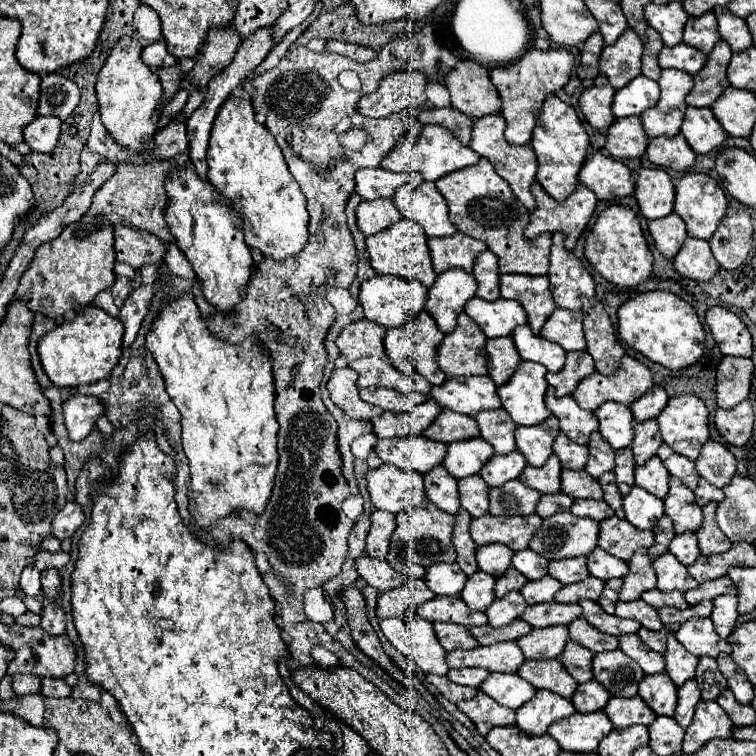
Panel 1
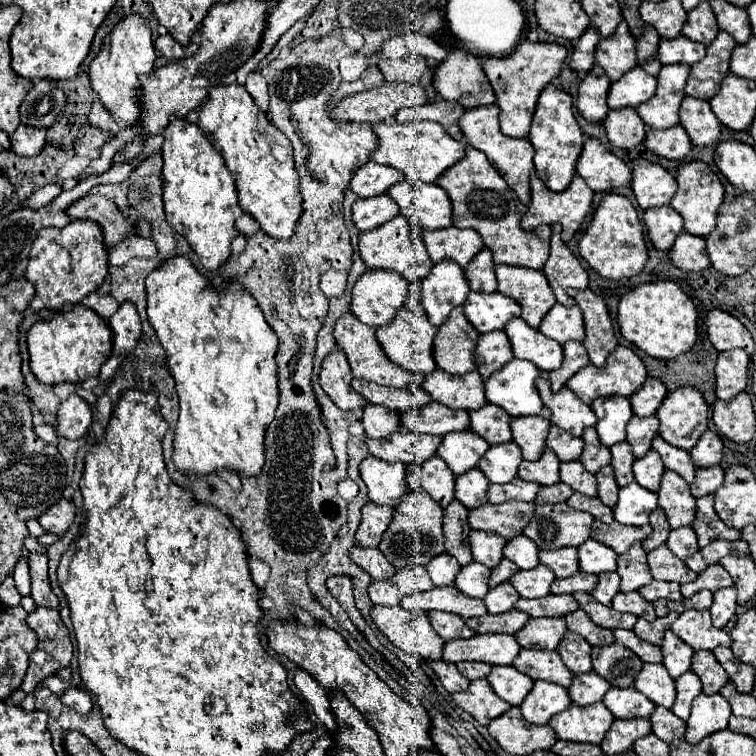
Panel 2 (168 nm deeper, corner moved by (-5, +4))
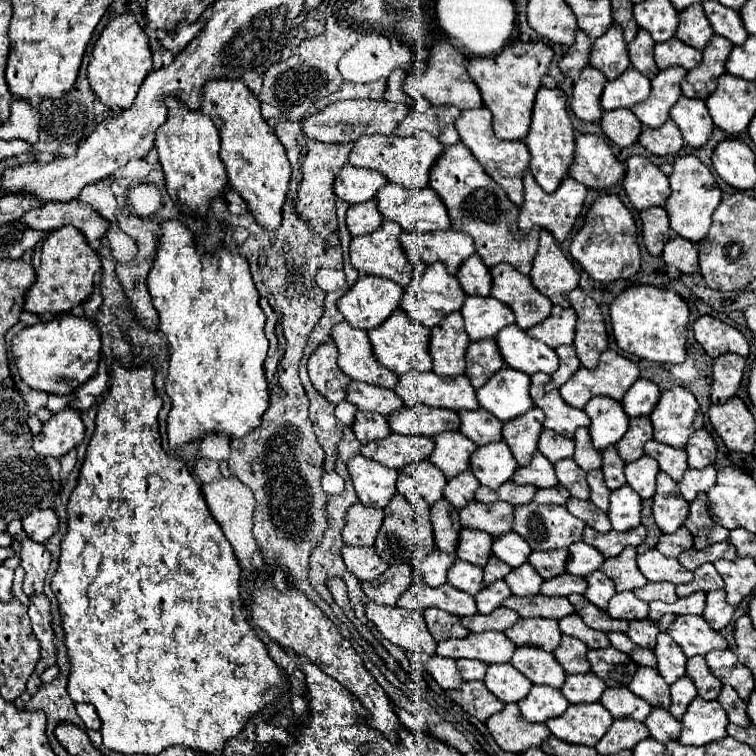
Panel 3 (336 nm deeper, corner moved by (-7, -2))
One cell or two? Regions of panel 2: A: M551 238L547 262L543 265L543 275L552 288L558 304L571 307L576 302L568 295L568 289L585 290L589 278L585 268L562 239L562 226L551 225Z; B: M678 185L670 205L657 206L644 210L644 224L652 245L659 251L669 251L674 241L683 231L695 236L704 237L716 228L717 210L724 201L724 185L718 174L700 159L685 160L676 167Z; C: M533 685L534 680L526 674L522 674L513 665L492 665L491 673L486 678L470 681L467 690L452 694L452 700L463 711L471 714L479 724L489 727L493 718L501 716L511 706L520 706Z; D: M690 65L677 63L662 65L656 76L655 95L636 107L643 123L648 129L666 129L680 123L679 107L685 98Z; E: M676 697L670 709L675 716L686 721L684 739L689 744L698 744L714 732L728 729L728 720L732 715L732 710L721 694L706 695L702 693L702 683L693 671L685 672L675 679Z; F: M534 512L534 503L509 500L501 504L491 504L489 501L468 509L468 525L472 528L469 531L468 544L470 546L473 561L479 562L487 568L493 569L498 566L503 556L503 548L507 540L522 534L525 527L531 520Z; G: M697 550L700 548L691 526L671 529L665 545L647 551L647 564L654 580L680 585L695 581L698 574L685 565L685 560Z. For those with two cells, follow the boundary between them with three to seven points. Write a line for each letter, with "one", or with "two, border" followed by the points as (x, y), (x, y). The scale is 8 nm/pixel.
A: one
B: two, border (670, 204), (682, 218), (684, 230)
C: two, border (486, 678), (492, 689), (511, 705)
D: one
E: two, border (701, 693), (692, 701), (688, 718), (685, 720)
F: two, border (472, 529), (492, 531), (507, 539)
G: two, border (665, 545), (675, 554), (684, 561)

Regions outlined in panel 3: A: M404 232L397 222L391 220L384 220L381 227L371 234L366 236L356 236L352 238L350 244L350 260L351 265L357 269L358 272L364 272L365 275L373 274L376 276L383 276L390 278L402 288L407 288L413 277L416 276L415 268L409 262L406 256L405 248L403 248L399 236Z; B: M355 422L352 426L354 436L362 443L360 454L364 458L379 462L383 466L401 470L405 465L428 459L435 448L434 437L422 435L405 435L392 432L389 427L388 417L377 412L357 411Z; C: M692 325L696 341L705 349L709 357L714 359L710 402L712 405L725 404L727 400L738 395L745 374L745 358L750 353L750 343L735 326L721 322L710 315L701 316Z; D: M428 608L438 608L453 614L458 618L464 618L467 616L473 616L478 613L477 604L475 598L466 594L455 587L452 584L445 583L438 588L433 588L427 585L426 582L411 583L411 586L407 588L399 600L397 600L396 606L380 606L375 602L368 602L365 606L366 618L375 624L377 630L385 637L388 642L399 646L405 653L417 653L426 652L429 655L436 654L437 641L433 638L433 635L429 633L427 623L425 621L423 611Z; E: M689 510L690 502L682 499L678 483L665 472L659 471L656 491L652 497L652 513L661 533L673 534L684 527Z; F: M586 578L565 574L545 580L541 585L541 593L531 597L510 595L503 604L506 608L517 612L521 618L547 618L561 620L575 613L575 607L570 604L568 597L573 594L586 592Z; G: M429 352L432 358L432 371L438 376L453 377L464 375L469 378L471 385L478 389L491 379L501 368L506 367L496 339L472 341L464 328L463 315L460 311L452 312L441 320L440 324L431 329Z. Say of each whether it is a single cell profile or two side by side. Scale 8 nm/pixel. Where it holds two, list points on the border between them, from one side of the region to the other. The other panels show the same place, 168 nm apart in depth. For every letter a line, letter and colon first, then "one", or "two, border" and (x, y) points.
A: one
B: two, border (392, 433), (381, 439), (367, 441), (362, 444)
C: two, border (745, 357), (730, 352), (718, 355), (714, 359)
D: two, border (396, 605), (404, 609), (418, 609), (422, 611)
E: one
F: two, border (541, 593), (554, 596), (567, 597)
G: two, border (472, 341), (467, 346), (465, 352), (464, 374)

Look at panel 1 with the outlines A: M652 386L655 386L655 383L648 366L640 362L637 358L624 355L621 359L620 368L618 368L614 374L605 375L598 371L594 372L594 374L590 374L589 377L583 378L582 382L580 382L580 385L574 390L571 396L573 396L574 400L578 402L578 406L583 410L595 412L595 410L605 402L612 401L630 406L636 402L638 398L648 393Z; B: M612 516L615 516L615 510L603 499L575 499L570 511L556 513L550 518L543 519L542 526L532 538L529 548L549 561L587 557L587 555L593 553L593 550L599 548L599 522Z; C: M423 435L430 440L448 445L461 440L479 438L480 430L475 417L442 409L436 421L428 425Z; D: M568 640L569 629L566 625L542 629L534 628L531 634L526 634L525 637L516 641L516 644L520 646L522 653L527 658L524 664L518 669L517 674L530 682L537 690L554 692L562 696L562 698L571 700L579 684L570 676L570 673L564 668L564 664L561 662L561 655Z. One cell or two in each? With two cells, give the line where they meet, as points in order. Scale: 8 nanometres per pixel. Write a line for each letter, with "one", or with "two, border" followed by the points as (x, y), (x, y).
A: one
B: two, border (569, 511), (581, 517), (592, 517), (598, 522)
C: one
D: two, border (527, 659), (554, 657), (560, 659)

